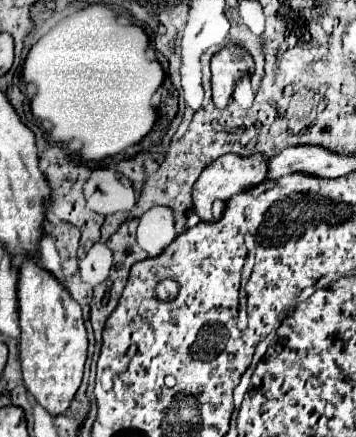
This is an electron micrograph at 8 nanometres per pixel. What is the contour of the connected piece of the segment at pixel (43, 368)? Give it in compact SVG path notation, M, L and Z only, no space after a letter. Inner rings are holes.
M33 258L19 268L19 326L21 326L21 370L29 394L51 414L63 414L83 378L87 358L87 330L81 308L47 270L39 268Z

